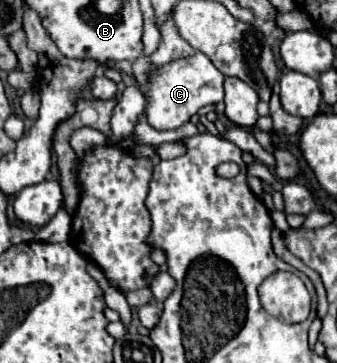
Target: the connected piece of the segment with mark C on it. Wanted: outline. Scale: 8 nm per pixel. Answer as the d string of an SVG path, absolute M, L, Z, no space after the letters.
M195 53L185 59L177 59L169 65L163 65L153 71L151 81L147 83L147 119L155 129L177 129L191 119L201 107L215 105L223 101L223 75L209 61L207 55Z

